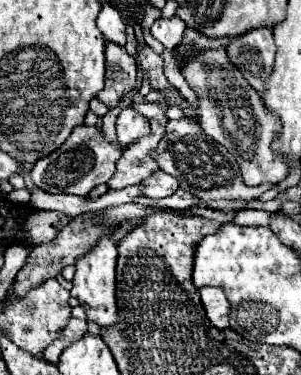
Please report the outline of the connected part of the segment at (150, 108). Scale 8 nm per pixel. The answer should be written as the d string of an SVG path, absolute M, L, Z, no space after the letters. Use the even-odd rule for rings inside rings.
M134 104L134 108L136 108L140 114L146 116L146 118L150 118L150 120L158 120L162 126L166 126L166 122L168 122L164 110L162 110L158 104Z

